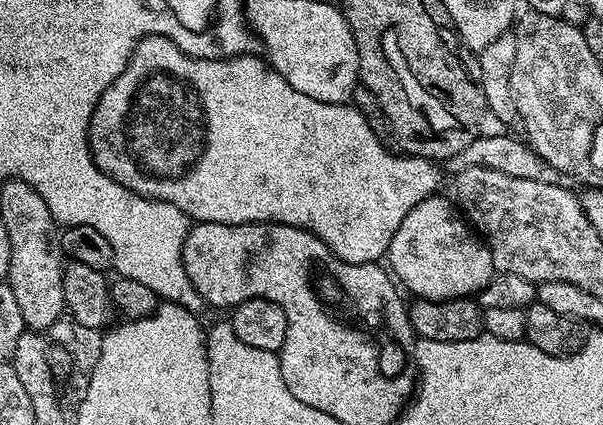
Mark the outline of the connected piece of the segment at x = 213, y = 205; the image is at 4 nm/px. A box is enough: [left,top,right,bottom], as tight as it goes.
[88,41,440,265]

